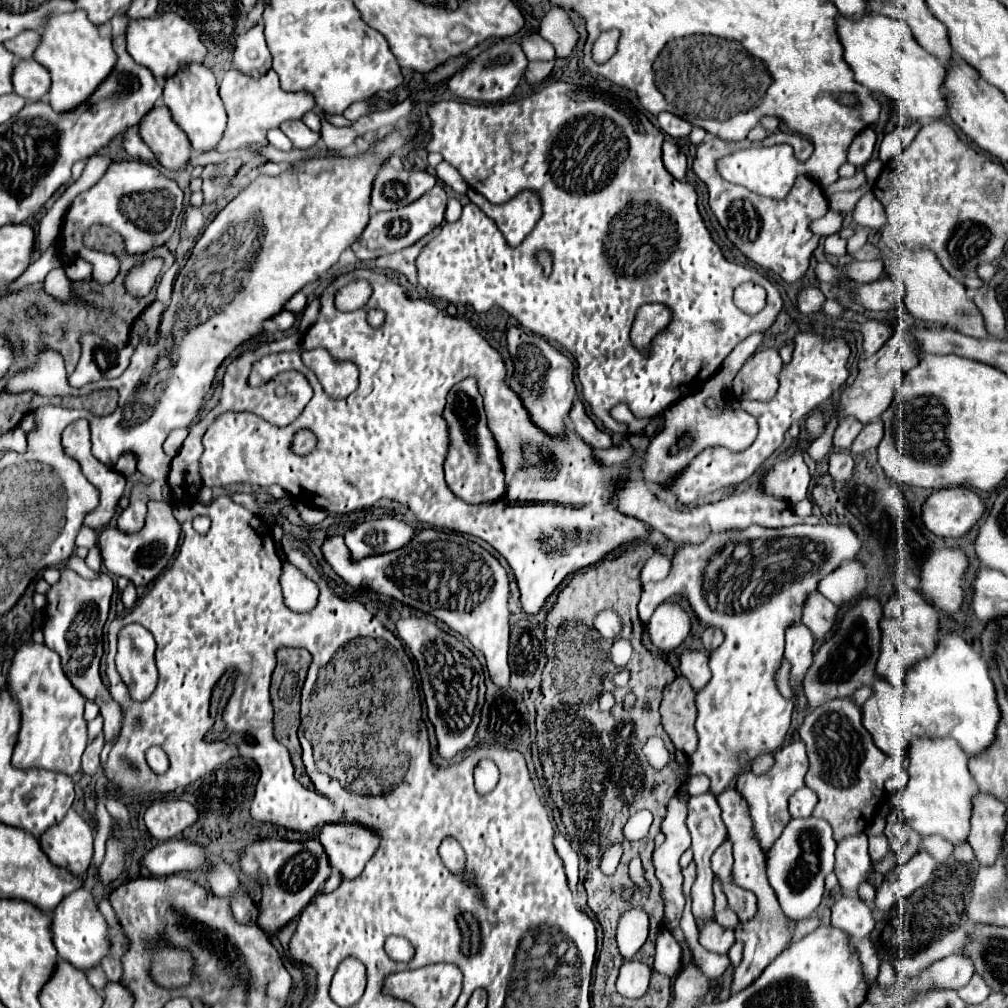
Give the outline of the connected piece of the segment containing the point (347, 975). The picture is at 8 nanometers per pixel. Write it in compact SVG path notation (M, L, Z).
M357 959L343 960L331 981L331 999L341 1007L355 1005L366 987L366 968Z

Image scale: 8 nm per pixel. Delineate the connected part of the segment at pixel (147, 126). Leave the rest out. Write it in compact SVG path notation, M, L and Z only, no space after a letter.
M157 105L147 113L147 117L141 121L139 133L155 153L159 165L169 171L183 171L187 167L191 157L191 143L187 135L175 127L165 105Z

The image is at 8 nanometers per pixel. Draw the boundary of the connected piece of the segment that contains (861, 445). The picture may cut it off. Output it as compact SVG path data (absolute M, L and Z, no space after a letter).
M873 421L869 425L863 427L863 431L857 435L857 439L851 445L851 453L859 455L871 447L877 447L879 441L883 437L883 423L881 421Z

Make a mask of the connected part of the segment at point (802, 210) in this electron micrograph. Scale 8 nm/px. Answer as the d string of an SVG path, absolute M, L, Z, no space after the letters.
M777 131L759 143L751 143L747 139L739 141L739 143L731 143L731 141L719 139L719 137L711 137L699 145L695 161L693 161L693 171L707 185L709 207L715 213L715 217L719 219L721 227L727 231L727 237L739 247L739 251L743 255L747 255L751 261L755 261L757 265L761 265L763 269L767 267L773 273L781 275L787 283L795 283L809 269L809 257L817 249L819 239L821 239L817 233L811 231L809 225L829 211L829 203L827 203L827 197L823 195L821 187L817 183L813 183L809 177L799 175L795 179L795 185L791 187L789 195L781 201L775 201L775 199L755 195L753 191L749 191L745 187L731 185L725 179L721 179L721 175L715 171L715 159L719 159L719 155L727 155L731 151L745 149L745 147L777 145L777 143L789 143L797 151L797 159L801 159L801 161L809 159L809 155L813 153L811 143L797 133Z

